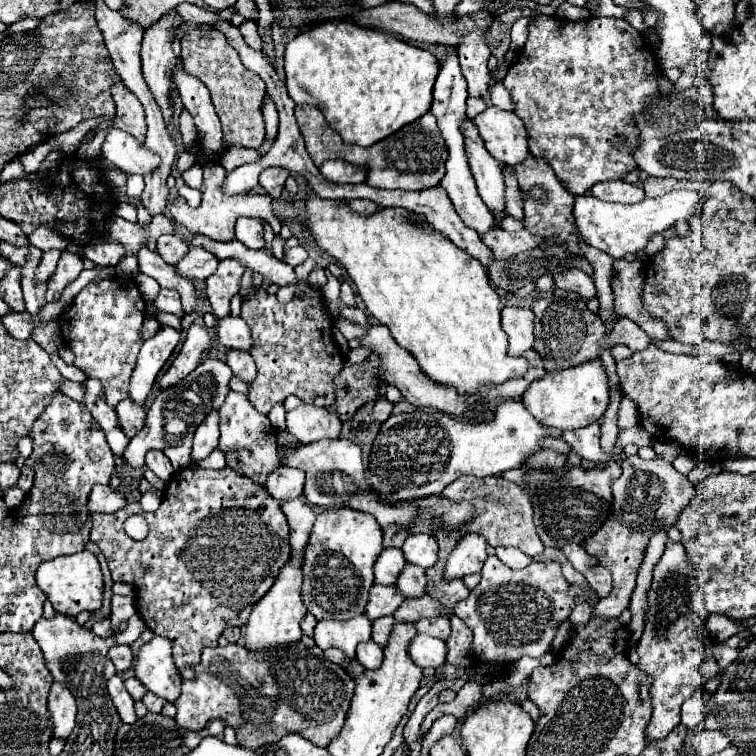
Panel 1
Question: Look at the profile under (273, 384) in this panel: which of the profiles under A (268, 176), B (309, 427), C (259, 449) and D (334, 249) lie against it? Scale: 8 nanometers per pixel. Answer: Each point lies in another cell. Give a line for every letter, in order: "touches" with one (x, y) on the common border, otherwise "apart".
A: apart
B: touches (317, 405)
C: touches (254, 405)
D: apart

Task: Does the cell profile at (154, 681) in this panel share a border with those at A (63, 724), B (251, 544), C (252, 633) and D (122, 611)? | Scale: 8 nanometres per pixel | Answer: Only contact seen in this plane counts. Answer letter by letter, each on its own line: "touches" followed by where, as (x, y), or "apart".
A: apart
B: touches (171, 652)
C: apart
D: apart

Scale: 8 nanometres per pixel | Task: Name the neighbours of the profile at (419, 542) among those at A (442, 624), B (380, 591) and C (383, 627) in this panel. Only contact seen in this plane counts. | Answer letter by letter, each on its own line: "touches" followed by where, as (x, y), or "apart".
A: apart
B: apart
C: apart

